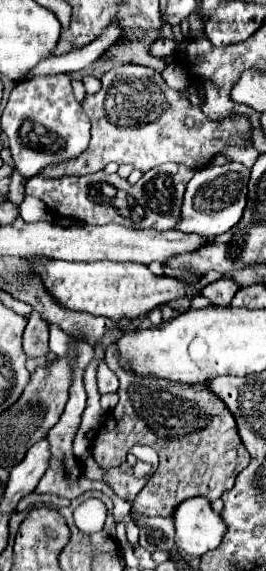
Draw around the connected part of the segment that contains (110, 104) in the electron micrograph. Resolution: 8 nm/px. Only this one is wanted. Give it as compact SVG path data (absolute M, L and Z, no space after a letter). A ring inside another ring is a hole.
M122 65L122 69L108 71L102 77L102 89L96 95L88 95L82 107L92 123L90 147L82 153L82 157L78 157L78 161L70 161L70 165L62 165L62 169L54 169L54 173L42 173L42 177L62 177L62 173L90 175L102 171L110 161L120 165L132 163L142 173L164 163L182 163L192 169L202 169L210 165L212 159L224 151L224 147L250 145L250 121L246 117L234 115L234 119L226 117L224 121L210 121L200 107L194 107L180 91L170 89L158 71L142 65Z

